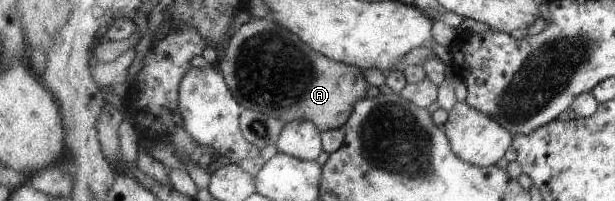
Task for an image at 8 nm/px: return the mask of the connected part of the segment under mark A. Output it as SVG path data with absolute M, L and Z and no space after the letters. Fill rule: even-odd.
M251 18L231 37L228 48L223 51L216 64L227 80L237 101L250 110L261 112L285 124L297 120L311 120L322 132L342 128L353 113L353 106L367 97L369 83L363 75L363 69L330 57L311 49L296 33L289 31L273 19Z

